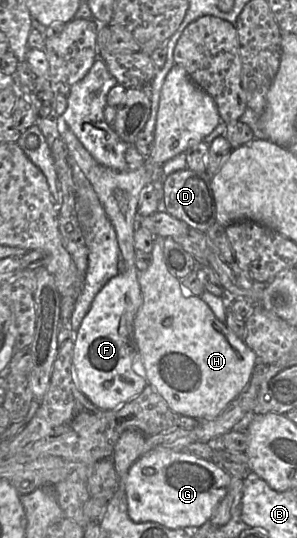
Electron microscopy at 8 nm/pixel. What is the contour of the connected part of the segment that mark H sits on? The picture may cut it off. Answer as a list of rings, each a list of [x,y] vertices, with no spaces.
[[[155,237],[151,251],[151,264],[145,271],[138,271],[142,304],[134,318],[134,334],[145,376],[167,402],[169,408],[180,416],[195,419],[214,419],[246,387],[257,363],[256,354],[224,323],[220,322],[200,297],[188,293],[181,286],[181,279],[167,269],[163,256],[162,237]]]

